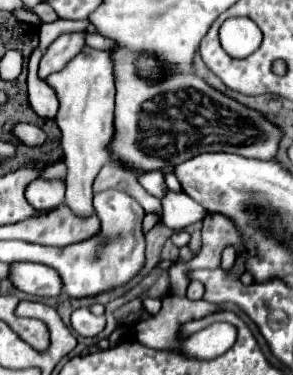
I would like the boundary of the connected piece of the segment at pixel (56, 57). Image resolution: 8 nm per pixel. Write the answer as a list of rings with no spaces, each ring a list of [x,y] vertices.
[[[73,32],[73,34],[61,34],[43,54],[39,64],[39,78],[45,80],[49,74],[59,72],[73,56],[81,52],[85,46],[85,32]]]

